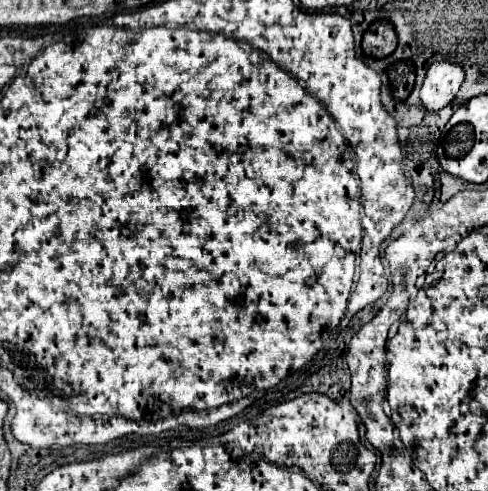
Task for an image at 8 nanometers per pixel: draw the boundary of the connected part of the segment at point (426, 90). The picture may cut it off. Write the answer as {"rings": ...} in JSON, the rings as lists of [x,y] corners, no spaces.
{"rings":[[[436,61],[430,65],[420,99],[428,111],[438,111],[446,107],[458,93],[464,81],[464,69],[450,61]]]}

